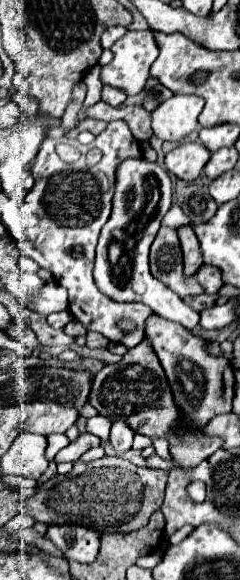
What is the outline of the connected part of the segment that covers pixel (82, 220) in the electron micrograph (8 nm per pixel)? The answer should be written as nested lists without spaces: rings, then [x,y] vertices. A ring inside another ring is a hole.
[[[111,121],[103,133],[97,135],[93,147],[101,149],[103,159],[87,167],[85,153],[91,145],[77,145],[81,159],[77,163],[65,163],[59,159],[55,139],[45,139],[33,163],[35,185],[25,197],[25,217],[27,217],[27,241],[21,245],[23,253],[39,263],[43,269],[51,271],[59,285],[69,291],[69,311],[81,321],[87,331],[97,331],[109,341],[123,343],[125,347],[135,347],[143,339],[145,321],[151,315],[151,309],[143,303],[117,303],[103,295],[93,281],[93,259],[95,245],[99,239],[101,227],[107,223],[111,213],[111,197],[115,187],[115,167],[125,157],[139,157],[141,145],[133,143],[133,135],[125,121]],[[119,321],[133,321],[135,331],[121,331]]]

